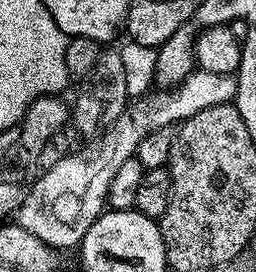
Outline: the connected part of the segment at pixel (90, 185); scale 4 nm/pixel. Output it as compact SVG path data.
M197 69L187 74L178 85L166 88L164 91L153 91L144 97L130 100L129 104L125 106L123 115L119 115L119 119L115 119L115 123L111 123L111 127L102 137L86 144L89 145L86 149L70 151L55 167L38 176L33 186L29 188L29 194L23 199L23 203L17 207L16 224L21 225L23 231L31 231L31 235L35 235L35 239L43 239L43 243L47 243L52 249L58 251L76 250L80 246L83 235L87 235L91 223L95 223L95 219L101 216L106 208L111 179L115 179L115 171L119 171L119 166L136 154L139 143L143 143L143 139L147 139L147 135L151 135L154 129L168 129L176 126L191 115L199 115L199 111L207 111L207 107L228 105L236 96L237 79L234 74L215 75L215 71Z

